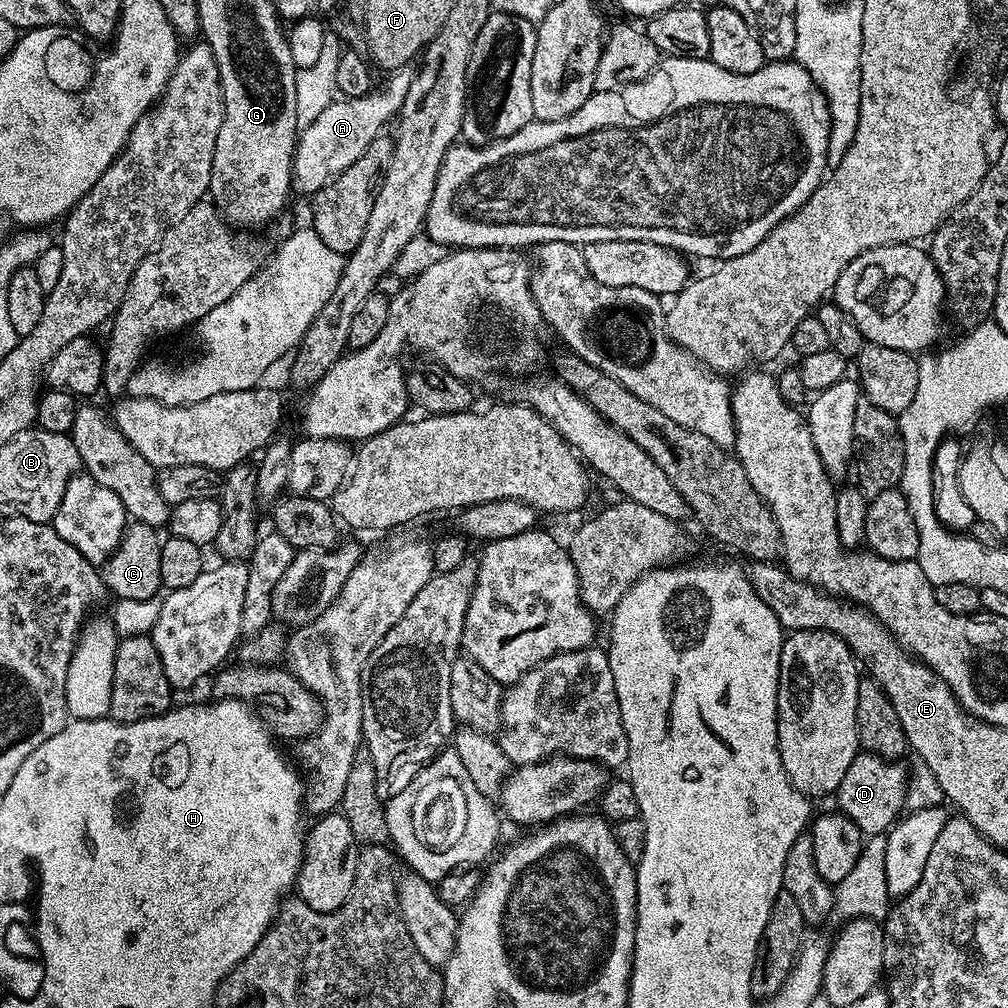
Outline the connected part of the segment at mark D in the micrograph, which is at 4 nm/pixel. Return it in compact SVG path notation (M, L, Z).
M861 751L856 754L850 769L834 794L838 798L839 811L849 817L863 835L880 836L887 833L899 819L906 801L909 773L904 772L901 761L888 761L872 752Z

